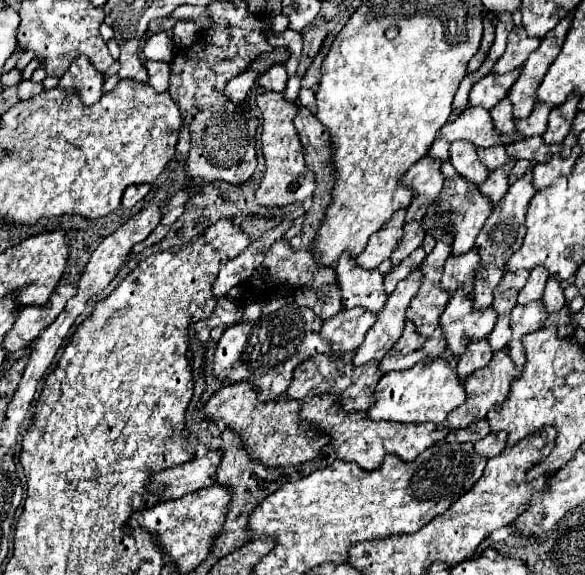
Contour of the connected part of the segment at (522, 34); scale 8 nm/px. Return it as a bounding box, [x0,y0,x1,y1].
[493,25,539,73]

